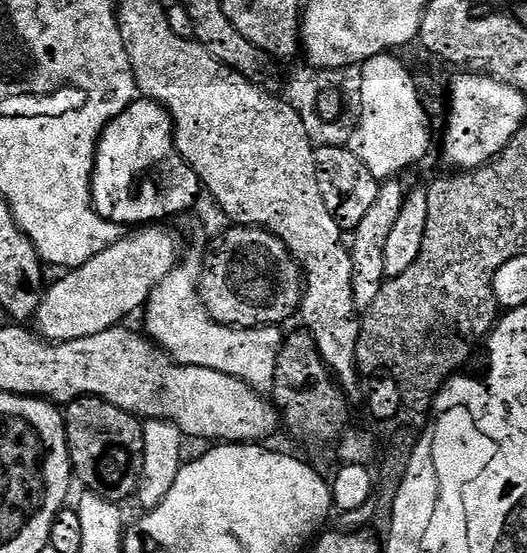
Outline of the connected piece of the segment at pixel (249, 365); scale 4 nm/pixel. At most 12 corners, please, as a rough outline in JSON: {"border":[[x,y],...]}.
{"border":[[195,273],[148,298],[153,342],[182,366],[271,387],[276,326],[224,326]]}

